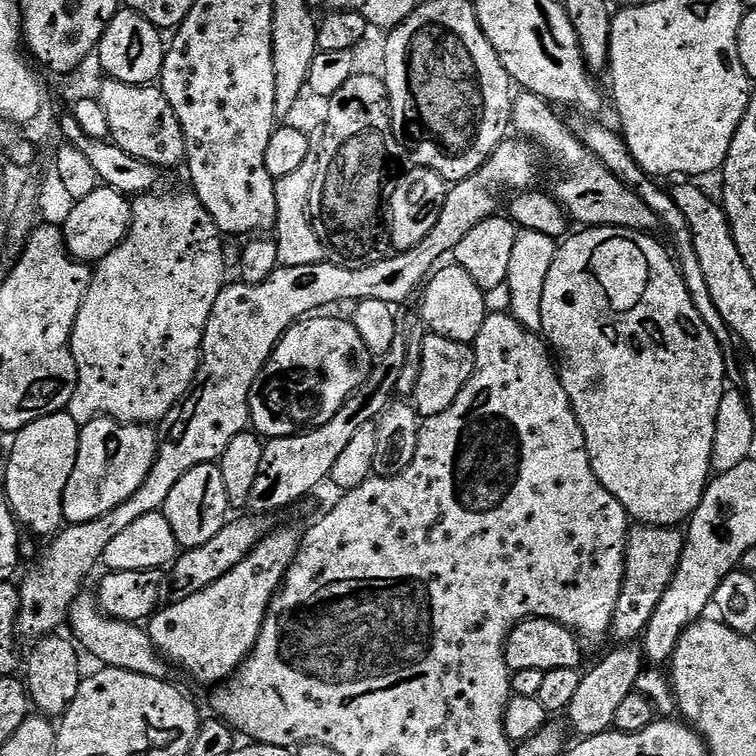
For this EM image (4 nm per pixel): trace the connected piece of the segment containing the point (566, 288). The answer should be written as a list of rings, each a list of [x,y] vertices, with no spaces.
[[[585,227],[577,236],[569,235],[557,247],[554,266],[550,266],[550,274],[546,274],[546,290],[542,290],[542,336],[554,349],[555,355],[559,359],[561,356],[568,367],[560,372],[560,380],[564,383],[574,414],[578,418],[578,426],[582,426],[586,450],[590,454],[590,466],[598,482],[602,482],[602,486],[606,486],[606,490],[610,490],[610,494],[614,494],[614,498],[622,502],[622,506],[636,524],[675,528],[691,517],[692,511],[702,502],[704,489],[708,486],[712,472],[712,447],[718,406],[726,391],[724,382],[727,383],[728,371],[726,372],[724,348],[718,344],[694,306],[685,280],[669,249],[664,249],[656,238],[647,232],[635,232],[629,228]]]

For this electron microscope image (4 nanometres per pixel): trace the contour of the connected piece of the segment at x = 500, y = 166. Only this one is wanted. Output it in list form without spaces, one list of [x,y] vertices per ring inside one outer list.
[[[505,138],[497,146],[490,158],[477,170],[473,176],[468,176],[465,180],[455,181],[448,189],[446,206],[442,206],[442,214],[438,214],[438,222],[434,222],[430,234],[405,252],[389,254],[384,259],[374,262],[370,266],[362,266],[362,270],[350,270],[331,262],[321,262],[310,266],[290,266],[289,268],[279,266],[270,274],[264,282],[257,285],[248,285],[243,282],[225,283],[224,289],[218,294],[218,302],[214,302],[214,310],[210,310],[210,322],[206,322],[204,331],[204,341],[200,347],[200,368],[196,372],[196,382],[192,385],[192,391],[184,397],[182,403],[170,410],[166,422],[161,423],[158,428],[158,451],[156,461],[142,486],[122,506],[110,510],[110,514],[102,514],[102,518],[94,518],[90,522],[81,524],[68,524],[63,530],[51,537],[48,549],[44,552],[44,560],[40,560],[24,576],[24,581],[19,581],[18,591],[20,594],[20,612],[16,615],[16,630],[21,637],[32,636],[39,638],[51,636],[57,630],[65,627],[69,611],[77,597],[80,596],[85,587],[84,579],[95,570],[104,559],[106,546],[114,542],[117,534],[122,534],[130,522],[138,522],[142,514],[161,511],[170,498],[170,490],[178,486],[180,479],[194,466],[203,464],[214,464],[220,459],[220,455],[230,446],[230,442],[237,434],[245,431],[249,427],[250,417],[248,415],[248,399],[250,390],[254,382],[260,377],[260,372],[272,356],[272,350],[276,343],[284,337],[285,332],[298,320],[305,319],[321,310],[328,310],[331,304],[340,304],[343,300],[355,302],[358,300],[369,300],[375,298],[377,302],[386,302],[393,306],[401,306],[412,295],[415,297],[421,291],[422,285],[434,271],[434,265],[451,257],[455,253],[458,242],[478,226],[488,216],[497,215],[496,203],[500,200],[503,192],[515,194],[525,190],[532,190],[537,187],[536,179],[540,176],[540,164],[536,161],[538,152],[529,141],[523,138]]]

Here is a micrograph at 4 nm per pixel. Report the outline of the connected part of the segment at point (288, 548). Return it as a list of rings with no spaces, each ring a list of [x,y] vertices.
[[[279,528],[269,532],[267,538],[260,542],[246,559],[238,562],[234,570],[230,570],[230,574],[218,578],[218,582],[206,586],[206,590],[198,594],[172,602],[169,608],[161,607],[147,621],[146,631],[156,651],[169,661],[176,660],[177,666],[182,671],[189,672],[198,683],[216,686],[235,677],[240,665],[258,642],[258,634],[262,630],[262,622],[266,618],[270,602],[284,583],[284,575],[294,562],[302,539],[301,529]]]

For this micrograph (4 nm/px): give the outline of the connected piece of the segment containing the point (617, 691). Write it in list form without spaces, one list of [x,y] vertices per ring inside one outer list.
[[[624,642],[616,647],[620,648],[606,653],[588,673],[581,675],[578,691],[566,713],[567,727],[576,731],[577,737],[587,738],[609,731],[619,704],[626,699],[626,694],[636,691],[638,676],[646,668],[644,650],[639,643]]]

